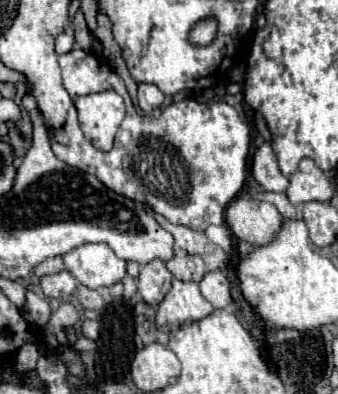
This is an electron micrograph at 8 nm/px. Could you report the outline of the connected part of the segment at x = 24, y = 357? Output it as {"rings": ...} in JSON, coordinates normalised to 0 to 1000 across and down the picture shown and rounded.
{"rings":[[[77,871],[77,876],[53,891],[53,901],[47,901],[47,931],[53,931],[53,947],[71,952],[71,947],[83,947],[83,942],[101,942],[107,916],[112,916],[118,901],[124,901],[118,876]]]}

